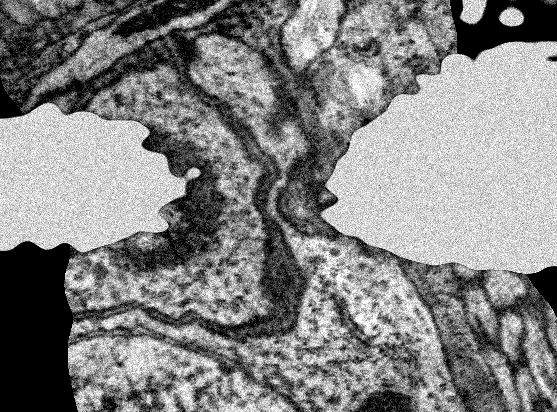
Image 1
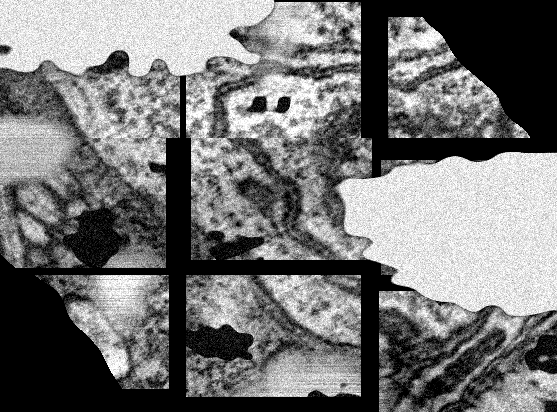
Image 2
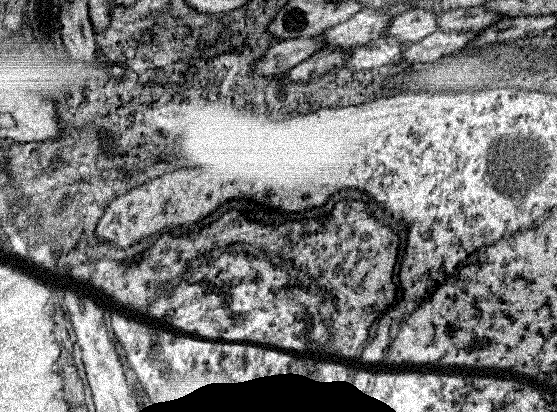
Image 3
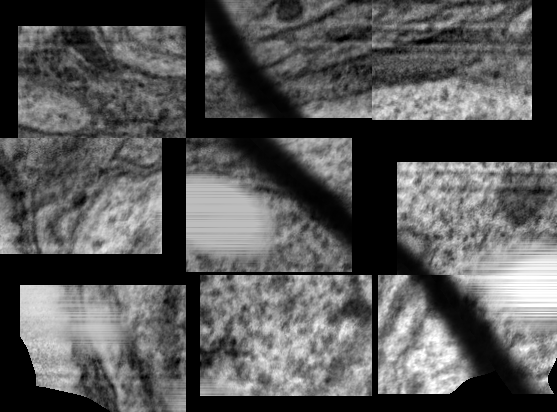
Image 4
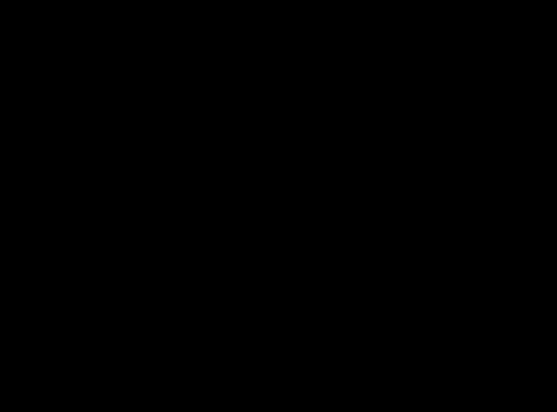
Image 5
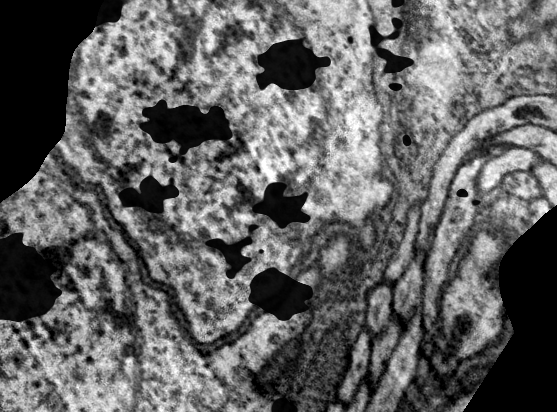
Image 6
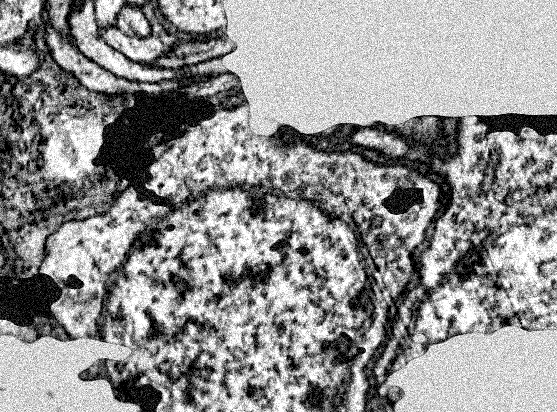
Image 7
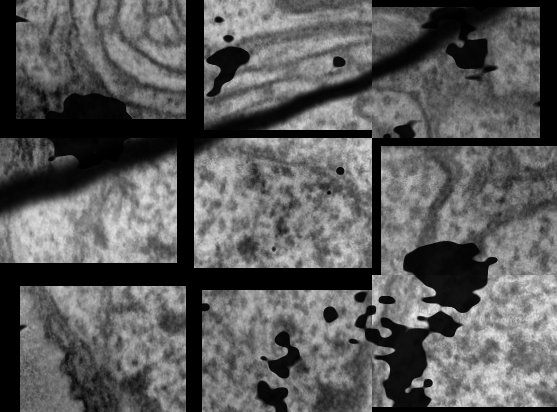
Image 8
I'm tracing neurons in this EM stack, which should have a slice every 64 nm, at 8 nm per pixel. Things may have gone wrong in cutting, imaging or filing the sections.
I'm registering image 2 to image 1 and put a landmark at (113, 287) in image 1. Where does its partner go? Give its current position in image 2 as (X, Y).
(432, 99)

